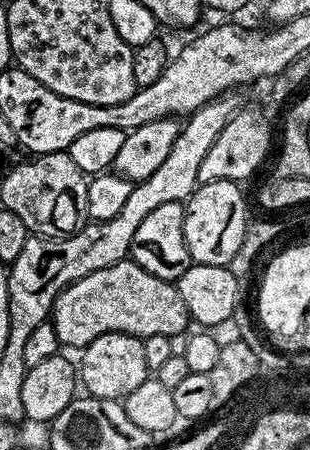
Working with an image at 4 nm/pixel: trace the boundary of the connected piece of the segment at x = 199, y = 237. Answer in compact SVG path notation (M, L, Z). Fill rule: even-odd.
M216 180L201 183L190 195L185 203L184 232L190 257L195 263L229 266L236 256L248 225L246 198L242 195L242 188L237 182Z

